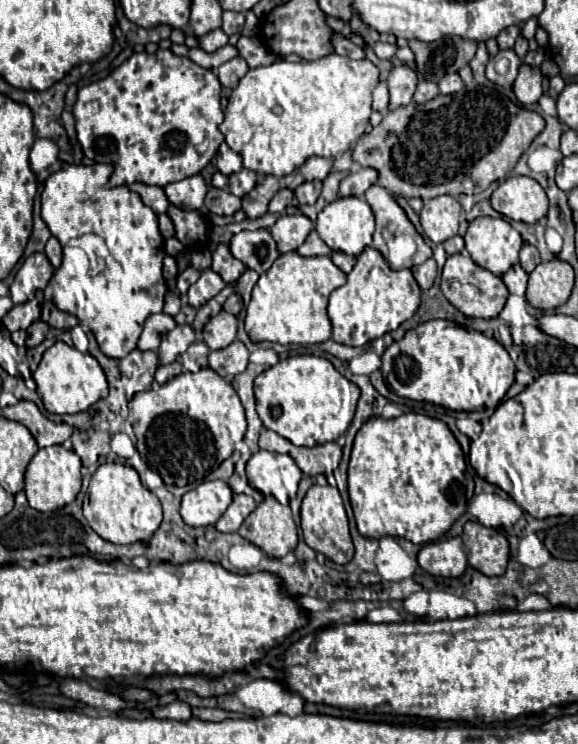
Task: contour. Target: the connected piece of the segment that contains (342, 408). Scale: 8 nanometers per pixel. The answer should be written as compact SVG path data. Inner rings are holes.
M298 355L282 359L278 365L266 369L254 379L256 411L266 429L276 431L284 439L302 447L316 447L336 441L352 423L358 387L340 375L324 357Z

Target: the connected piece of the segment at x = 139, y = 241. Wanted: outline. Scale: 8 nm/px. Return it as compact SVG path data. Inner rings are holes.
M68 165L66 169L52 173L46 179L46 185L42 191L42 219L48 225L50 233L60 241L62 251L64 251L62 265L56 269L56 273L48 285L52 303L60 311L66 311L66 313L78 317L80 325L86 325L94 333L100 351L106 357L120 359L136 349L144 321L152 313L162 313L168 285L162 277L162 261L166 257L166 251L164 251L164 239L158 229L158 217L128 187L108 187L108 180L113 170L110 165L90 165L90 167ZM84 233L94 233L94 235L102 237L110 251L110 255L106 259L106 269L94 277L88 275L88 259L86 259L84 251L68 245L70 239L80 237Z

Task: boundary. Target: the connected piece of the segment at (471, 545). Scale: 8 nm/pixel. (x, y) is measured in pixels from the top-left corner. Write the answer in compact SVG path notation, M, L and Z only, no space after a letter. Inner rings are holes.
M468 521L461 538L469 566L488 577L504 575L510 559L510 545L504 534L482 527L478 521Z

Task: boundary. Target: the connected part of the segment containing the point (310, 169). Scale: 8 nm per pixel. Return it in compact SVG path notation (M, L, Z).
M310 157L306 159L306 163L302 167L298 167L298 175L304 177L304 181L312 181L312 179L324 179L330 173L332 161L330 159L322 159L322 157Z

